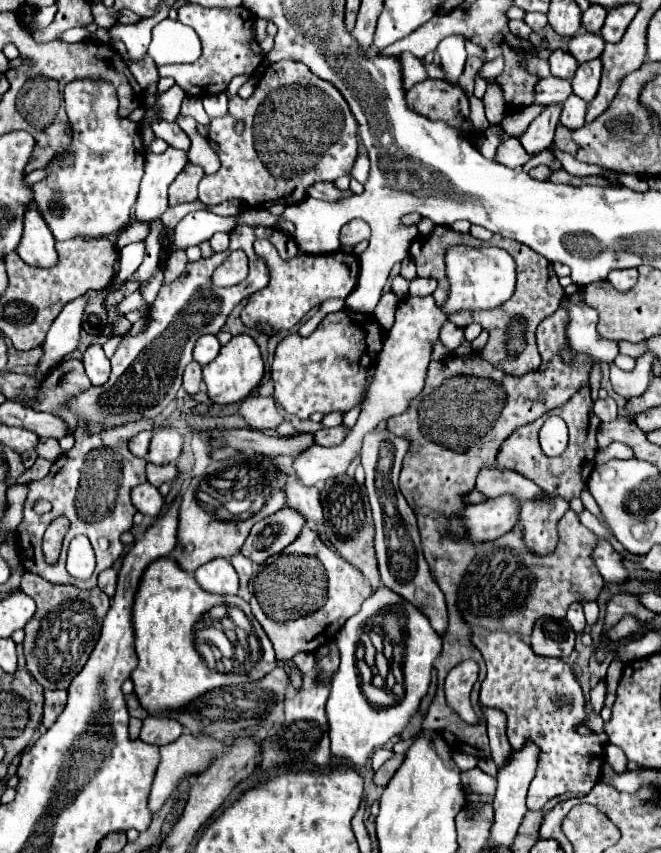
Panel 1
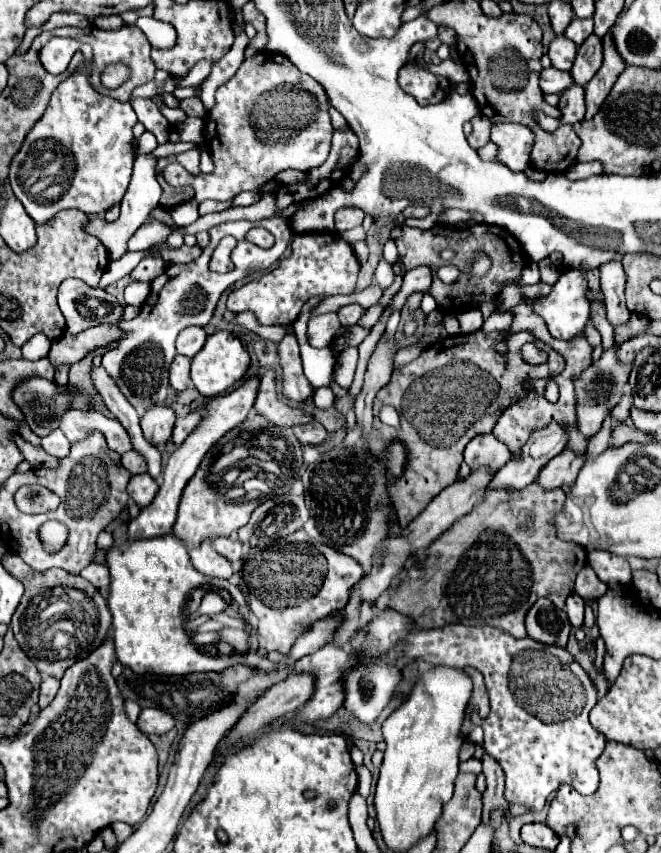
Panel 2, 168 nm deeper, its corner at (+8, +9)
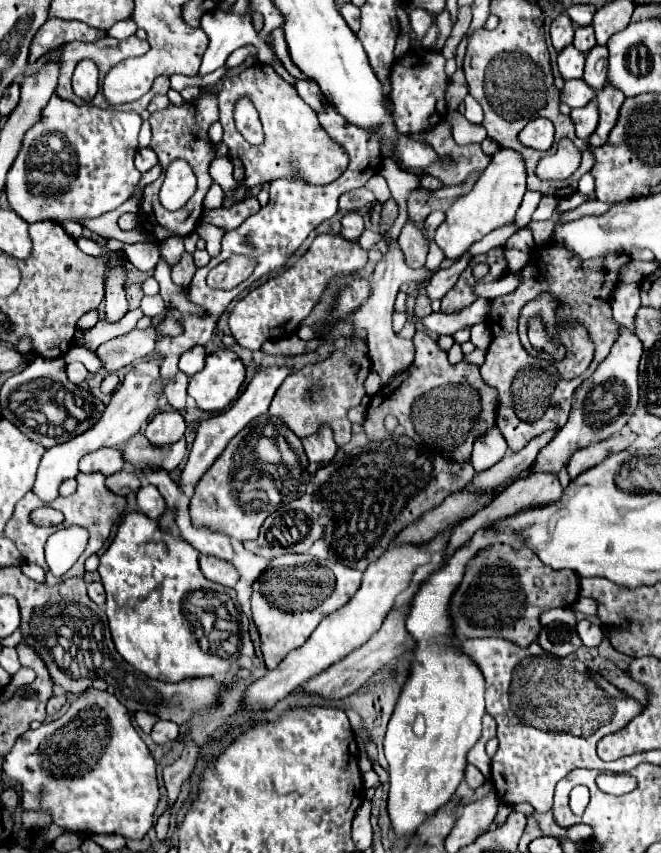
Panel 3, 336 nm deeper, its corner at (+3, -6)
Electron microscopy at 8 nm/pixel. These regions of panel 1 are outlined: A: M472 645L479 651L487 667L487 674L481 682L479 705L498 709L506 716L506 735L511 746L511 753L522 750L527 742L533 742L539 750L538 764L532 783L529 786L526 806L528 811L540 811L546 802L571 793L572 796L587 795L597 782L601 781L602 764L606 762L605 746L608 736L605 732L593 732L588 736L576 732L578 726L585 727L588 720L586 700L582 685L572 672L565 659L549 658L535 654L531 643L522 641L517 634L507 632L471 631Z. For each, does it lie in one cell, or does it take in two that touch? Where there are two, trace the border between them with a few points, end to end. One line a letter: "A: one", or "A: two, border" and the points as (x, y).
A: one

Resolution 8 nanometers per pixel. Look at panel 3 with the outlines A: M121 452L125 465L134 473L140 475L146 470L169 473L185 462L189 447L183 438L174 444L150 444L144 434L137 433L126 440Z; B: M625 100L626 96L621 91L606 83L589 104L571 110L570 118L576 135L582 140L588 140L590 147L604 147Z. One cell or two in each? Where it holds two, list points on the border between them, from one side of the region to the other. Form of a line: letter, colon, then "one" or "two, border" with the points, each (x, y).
A: one
B: two, border (594, 99), (598, 110), (598, 121), (588, 139)

